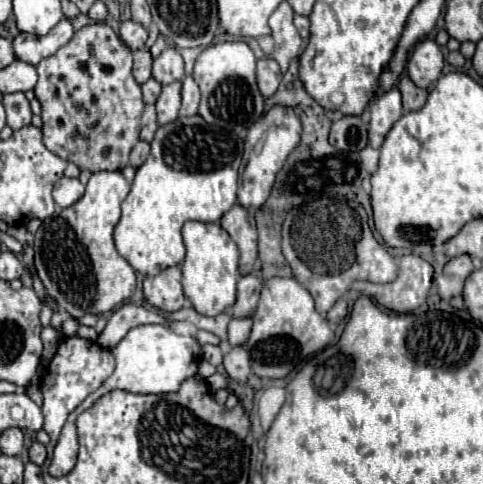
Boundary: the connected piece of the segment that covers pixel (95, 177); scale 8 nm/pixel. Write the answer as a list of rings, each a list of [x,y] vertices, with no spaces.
[[[121,171],[93,173],[85,195],[71,207],[61,209],[59,215],[47,217],[35,233],[35,267],[47,289],[71,317],[85,313],[111,313],[135,291],[135,269],[117,253],[113,243],[113,229],[121,219],[121,203],[129,195],[131,185]]]

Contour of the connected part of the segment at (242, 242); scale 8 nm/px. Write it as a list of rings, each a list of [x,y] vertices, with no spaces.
[[[233,205],[223,217],[221,227],[229,233],[229,237],[239,247],[239,273],[245,275],[253,271],[257,261],[257,229],[253,213],[243,209],[241,205]]]

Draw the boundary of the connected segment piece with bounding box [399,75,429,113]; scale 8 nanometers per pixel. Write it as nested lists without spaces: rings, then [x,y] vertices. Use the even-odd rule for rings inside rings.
[[[403,75],[401,81],[399,81],[399,91],[403,95],[403,111],[409,113],[409,111],[417,111],[419,107],[423,107],[423,103],[427,101],[427,91],[425,89],[419,89],[413,85],[413,81]]]

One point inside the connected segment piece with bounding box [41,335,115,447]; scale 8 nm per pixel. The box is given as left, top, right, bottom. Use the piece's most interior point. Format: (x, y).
(80, 366)

